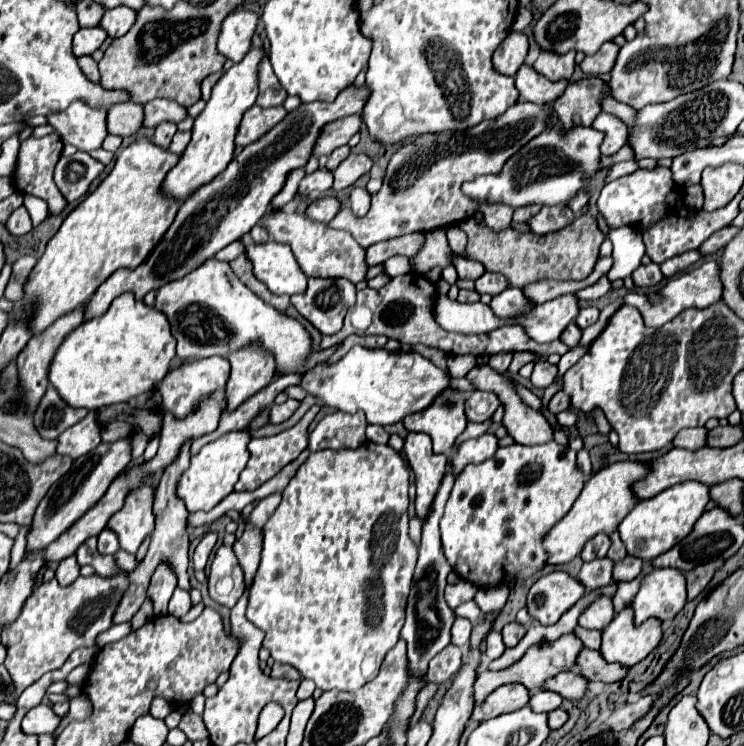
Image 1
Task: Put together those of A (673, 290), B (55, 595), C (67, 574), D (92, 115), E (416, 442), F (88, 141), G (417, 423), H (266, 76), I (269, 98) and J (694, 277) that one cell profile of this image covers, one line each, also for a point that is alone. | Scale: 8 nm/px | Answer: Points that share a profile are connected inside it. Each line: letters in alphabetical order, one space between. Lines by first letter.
A J
B
C
D F
E
G
H I

